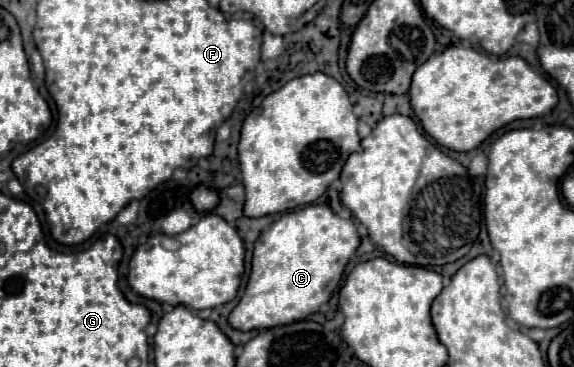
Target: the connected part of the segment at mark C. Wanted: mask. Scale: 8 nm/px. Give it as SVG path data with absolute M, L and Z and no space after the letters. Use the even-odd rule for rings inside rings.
M325 203L309 204L282 214L255 243L253 271L241 301L229 315L231 327L253 331L303 321L333 297L359 243L361 237L355 223L341 219Z

